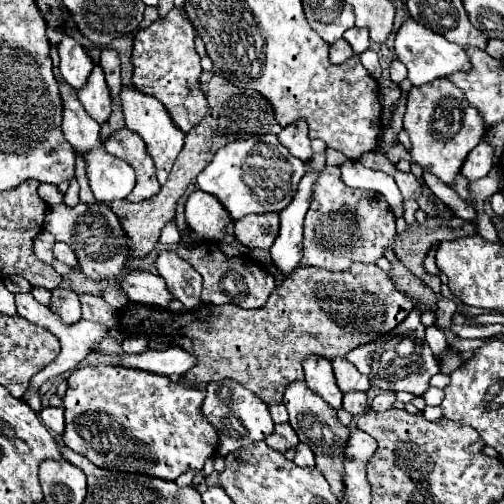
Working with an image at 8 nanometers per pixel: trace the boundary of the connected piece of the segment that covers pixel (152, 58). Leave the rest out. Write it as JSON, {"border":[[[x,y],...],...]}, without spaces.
{"border":[[[174,7],[164,19],[154,21],[148,29],[140,29],[134,35],[134,51],[132,51],[132,65],[134,65],[134,87],[140,93],[152,95],[162,101],[168,113],[174,117],[174,123],[182,131],[194,129],[208,111],[206,95],[200,89],[200,55],[196,51],[196,31],[190,19],[184,15],[184,9]]]}

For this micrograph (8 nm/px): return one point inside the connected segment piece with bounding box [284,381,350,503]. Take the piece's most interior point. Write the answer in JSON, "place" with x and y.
{"place":[317,425]}

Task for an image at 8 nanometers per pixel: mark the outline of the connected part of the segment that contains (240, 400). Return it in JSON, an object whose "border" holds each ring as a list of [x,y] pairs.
{"border":[[[230,379],[210,383],[206,387],[206,397],[202,401],[202,417],[216,429],[218,453],[222,457],[228,455],[230,451],[244,447],[244,445],[266,439],[274,429],[268,405],[264,401],[260,401],[252,391],[248,391],[246,387],[242,387],[240,383],[230,381]]]}

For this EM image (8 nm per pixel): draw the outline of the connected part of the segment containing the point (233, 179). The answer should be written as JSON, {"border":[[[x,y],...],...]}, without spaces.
{"border":[[[254,135],[246,139],[236,139],[224,147],[220,147],[198,175],[198,187],[222,201],[228,213],[234,219],[242,219],[248,213],[266,213],[280,211],[294,197],[298,183],[304,175],[304,163],[290,155],[282,143],[272,141],[266,143]]]}

